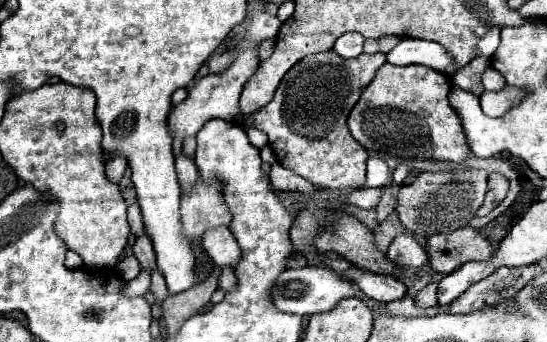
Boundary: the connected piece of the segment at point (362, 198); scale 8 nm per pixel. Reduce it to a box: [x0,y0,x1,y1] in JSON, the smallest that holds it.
[348,188,382,208]

